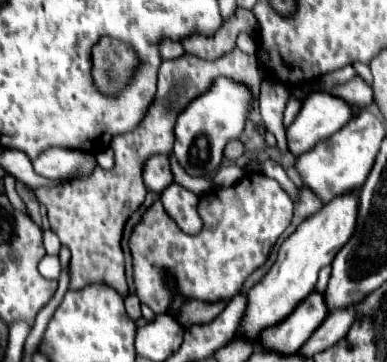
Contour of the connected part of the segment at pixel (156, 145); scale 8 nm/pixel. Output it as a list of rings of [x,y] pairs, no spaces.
[[[238,47],[234,51],[208,61],[196,55],[184,53],[178,59],[162,61],[158,69],[158,91],[148,107],[144,121],[130,133],[114,137],[116,163],[110,171],[94,169],[94,175],[84,181],[74,181],[56,189],[36,189],[36,197],[48,209],[50,229],[60,237],[62,245],[70,249],[70,289],[82,289],[90,281],[104,281],[106,285],[128,295],[128,283],[124,275],[124,255],[120,247],[122,229],[126,219],[138,205],[144,203],[146,185],[142,181],[142,167],[150,155],[170,155],[174,147],[174,123],[180,111],[206,87],[214,77],[226,75],[232,79],[242,79],[254,87],[258,93],[258,71],[256,57],[242,53]]]

